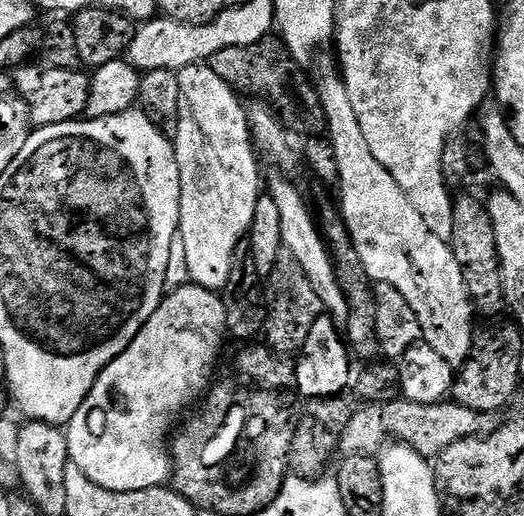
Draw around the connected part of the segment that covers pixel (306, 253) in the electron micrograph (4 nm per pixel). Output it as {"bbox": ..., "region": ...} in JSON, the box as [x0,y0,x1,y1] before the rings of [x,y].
{"bbox":[268,173,350,323],"region":[[[274,173],[270,177],[268,195],[272,199],[276,199],[276,208],[280,210],[280,231],[282,232],[282,244],[285,252],[291,253],[300,263],[300,267],[304,267],[304,275],[308,275],[308,283],[312,283],[312,291],[316,291],[316,295],[320,295],[323,310],[335,321],[344,323],[348,319],[350,308],[338,282],[338,270],[334,267],[334,259],[331,257],[323,234],[320,232],[315,214],[314,217],[310,214],[310,209],[306,206],[301,191],[288,178],[281,177],[281,175],[286,175],[278,173]]]}

